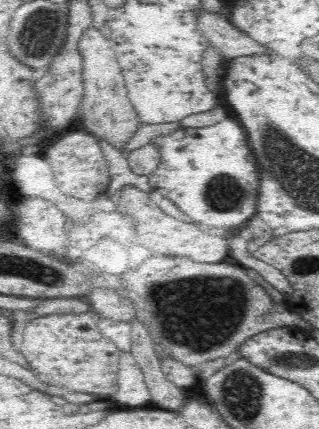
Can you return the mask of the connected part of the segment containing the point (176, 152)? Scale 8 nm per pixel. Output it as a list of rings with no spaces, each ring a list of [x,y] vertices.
[[[234,118],[208,128],[180,128],[151,141],[160,148],[160,163],[147,175],[153,191],[171,200],[188,218],[210,230],[234,230],[257,212],[258,172],[242,126]]]

